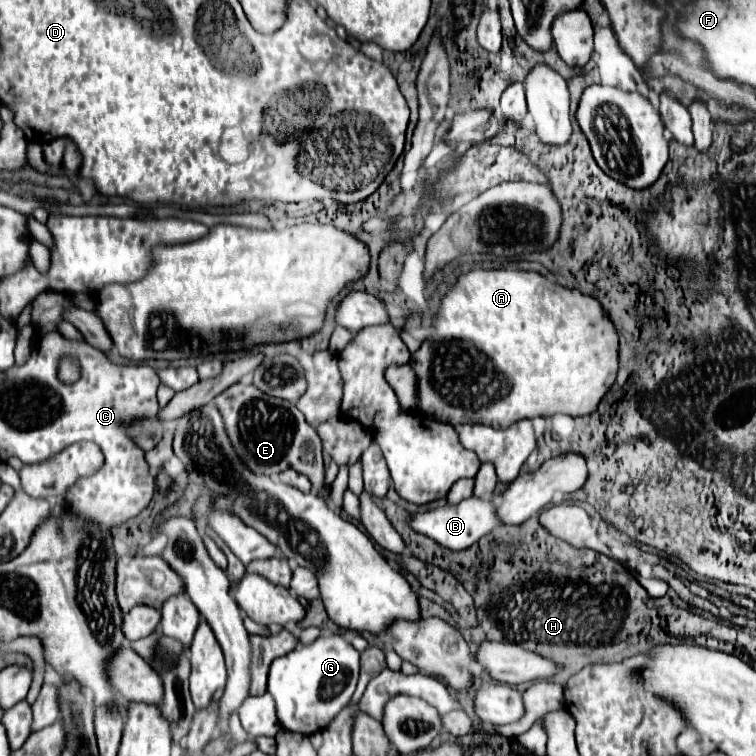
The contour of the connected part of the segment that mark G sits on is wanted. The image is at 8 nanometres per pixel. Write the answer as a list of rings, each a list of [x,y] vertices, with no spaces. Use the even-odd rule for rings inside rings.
[[[340,634],[318,636],[308,646],[298,646],[272,662],[268,692],[276,700],[278,720],[290,732],[314,734],[330,724],[348,704],[358,680],[358,650]]]

